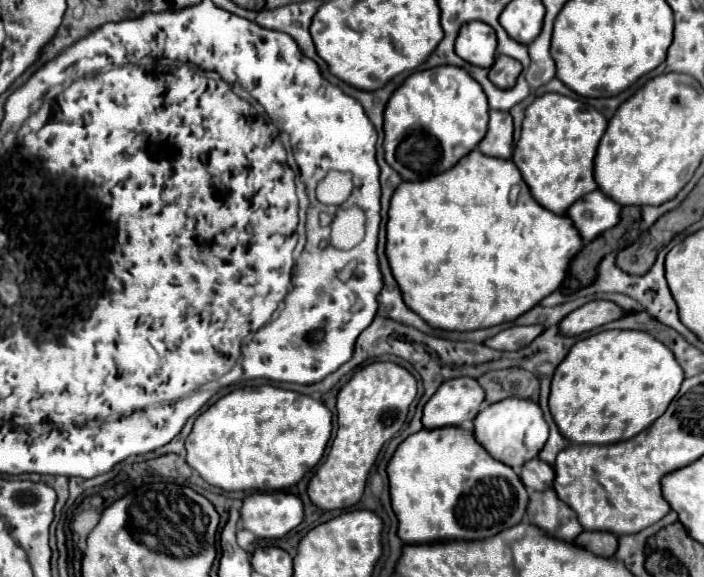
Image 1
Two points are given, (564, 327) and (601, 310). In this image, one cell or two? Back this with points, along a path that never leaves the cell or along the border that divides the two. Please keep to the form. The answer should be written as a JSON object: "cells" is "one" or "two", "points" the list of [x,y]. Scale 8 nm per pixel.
{"cells":"one","points":[[577,328]]}

